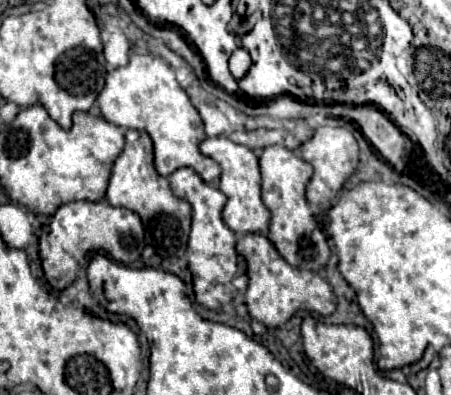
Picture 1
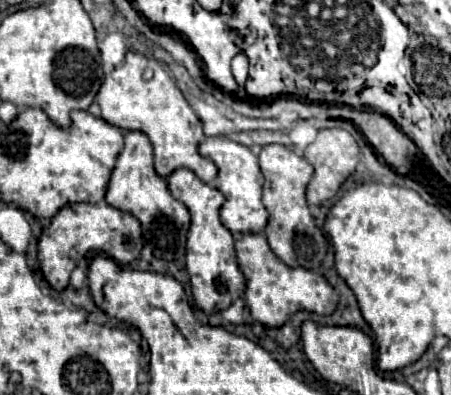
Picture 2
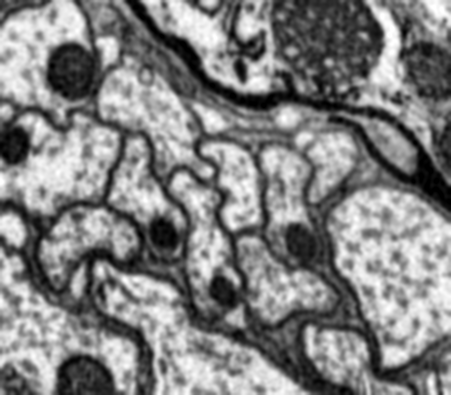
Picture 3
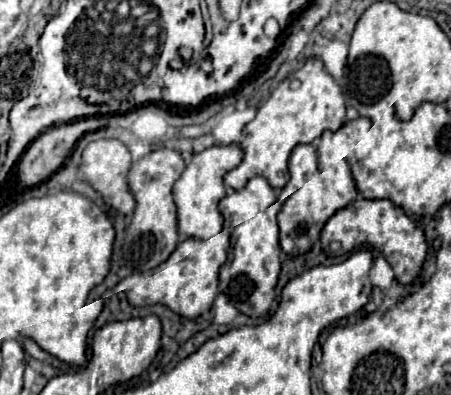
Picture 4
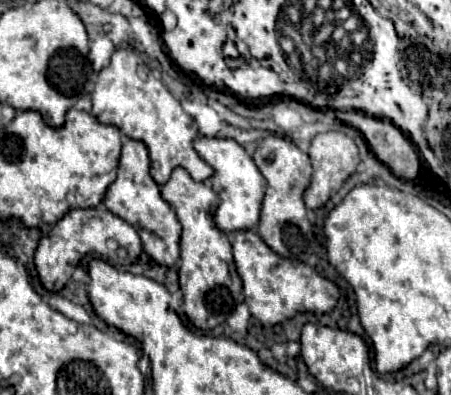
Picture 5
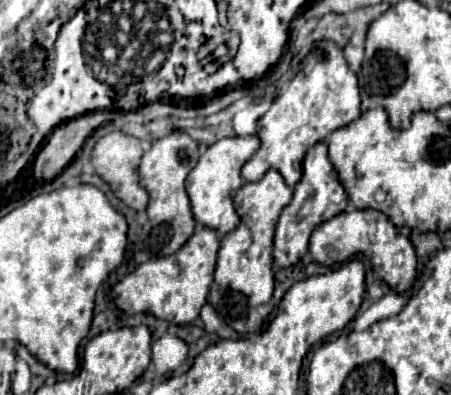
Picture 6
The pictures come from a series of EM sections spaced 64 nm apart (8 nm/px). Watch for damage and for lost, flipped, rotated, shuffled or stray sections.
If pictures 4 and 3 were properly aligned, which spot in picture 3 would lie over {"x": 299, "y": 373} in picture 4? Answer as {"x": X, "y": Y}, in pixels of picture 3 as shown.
{"x": 162, "y": 381}

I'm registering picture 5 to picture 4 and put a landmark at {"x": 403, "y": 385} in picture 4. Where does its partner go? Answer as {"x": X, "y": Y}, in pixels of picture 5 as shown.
{"x": 58, "y": 393}

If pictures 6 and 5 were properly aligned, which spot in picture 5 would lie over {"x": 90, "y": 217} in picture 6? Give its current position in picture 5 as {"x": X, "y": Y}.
{"x": 360, "y": 217}

